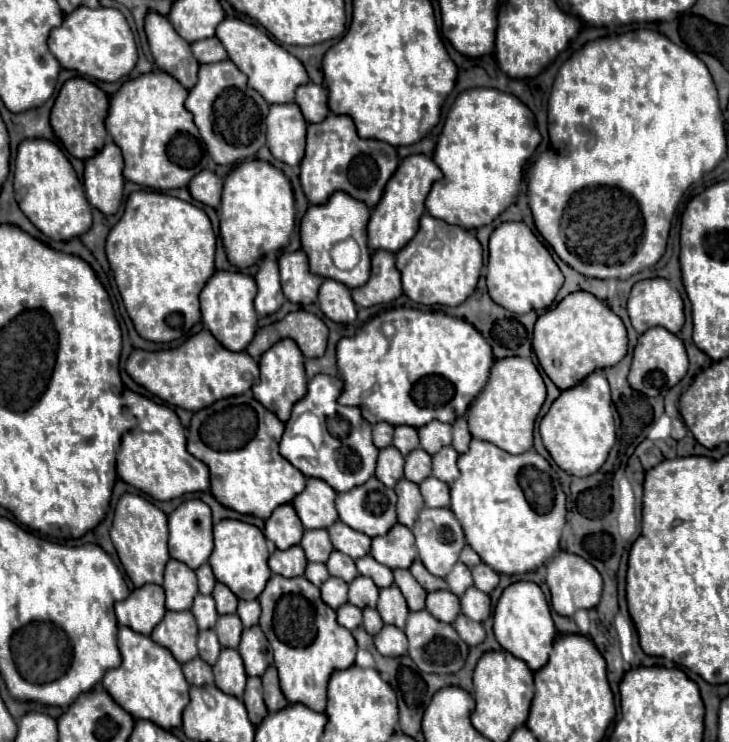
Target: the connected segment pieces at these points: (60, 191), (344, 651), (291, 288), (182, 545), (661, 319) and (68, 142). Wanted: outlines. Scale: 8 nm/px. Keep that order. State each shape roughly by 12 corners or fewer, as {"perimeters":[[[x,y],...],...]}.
{"perimeters":[[[27,138],[15,200],[53,240],[91,228],[91,204],[63,150]],[[273,574],[259,626],[285,698],[325,712],[353,634],[303,576]],[[303,250],[281,254],[283,294],[301,306],[317,300],[323,278]],[[211,508],[169,514],[169,554],[199,568],[213,552]],[[665,278],[639,280],[627,312],[637,334],[685,322],[681,294]],[[87,78],[63,84],[51,126],[75,158],[105,144],[109,96]]]}

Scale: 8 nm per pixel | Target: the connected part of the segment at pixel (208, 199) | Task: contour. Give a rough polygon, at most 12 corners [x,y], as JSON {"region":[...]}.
{"region":[[201,170],[189,192],[197,202],[217,208],[223,182]]}

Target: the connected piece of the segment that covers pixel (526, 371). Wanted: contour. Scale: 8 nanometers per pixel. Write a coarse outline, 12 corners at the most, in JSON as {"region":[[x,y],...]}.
{"region":[[529,358],[495,360],[467,410],[473,438],[533,448],[545,384]]}

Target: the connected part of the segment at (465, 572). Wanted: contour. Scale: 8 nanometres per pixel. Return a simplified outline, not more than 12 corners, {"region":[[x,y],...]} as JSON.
{"region":[[457,562],[445,578],[449,590],[461,596],[471,584],[471,570]]}

